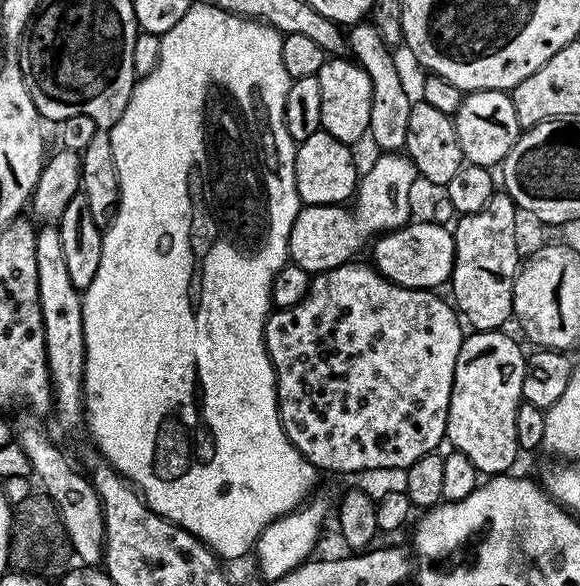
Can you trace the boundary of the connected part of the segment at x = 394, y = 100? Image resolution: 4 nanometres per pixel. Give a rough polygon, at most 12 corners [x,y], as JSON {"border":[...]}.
{"border":[[369,22],[350,29],[349,52],[373,90],[369,140],[402,149],[413,97]]}

